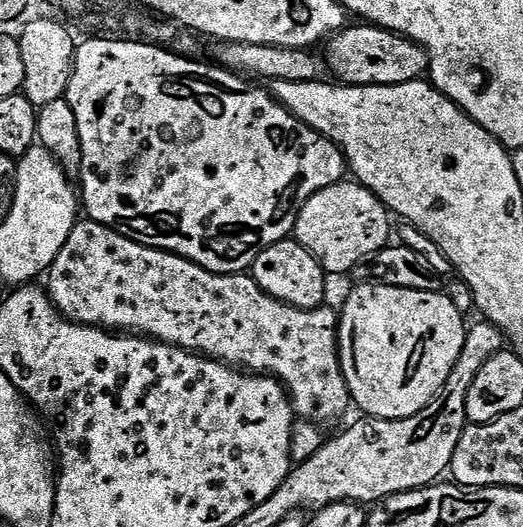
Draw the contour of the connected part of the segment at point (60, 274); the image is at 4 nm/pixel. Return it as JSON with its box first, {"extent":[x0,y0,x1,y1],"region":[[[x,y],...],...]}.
{"extent":[45,219,352,427],"region":[[[79,219],[76,220],[73,231],[69,231],[69,239],[65,239],[65,247],[61,247],[57,259],[51,264],[45,277],[46,281],[45,292],[50,297],[51,304],[68,321],[75,321],[78,325],[102,327],[108,331],[122,331],[127,335],[142,335],[153,341],[162,341],[165,345],[176,345],[179,349],[188,349],[190,353],[197,353],[201,357],[210,357],[212,361],[221,361],[224,365],[238,367],[252,375],[266,374],[268,377],[274,377],[286,389],[288,397],[291,398],[292,409],[302,420],[314,421],[316,425],[323,427],[326,426],[326,421],[335,421],[347,408],[349,410],[352,408],[351,393],[347,389],[345,375],[341,371],[341,363],[339,362],[339,313],[336,310],[327,309],[328,307],[298,309],[292,305],[281,303],[265,291],[261,291],[255,278],[246,272],[211,273],[207,269],[202,269],[197,263],[178,257],[175,253],[167,253],[164,249],[154,249],[148,245],[137,243],[107,225],[90,219]]]}

